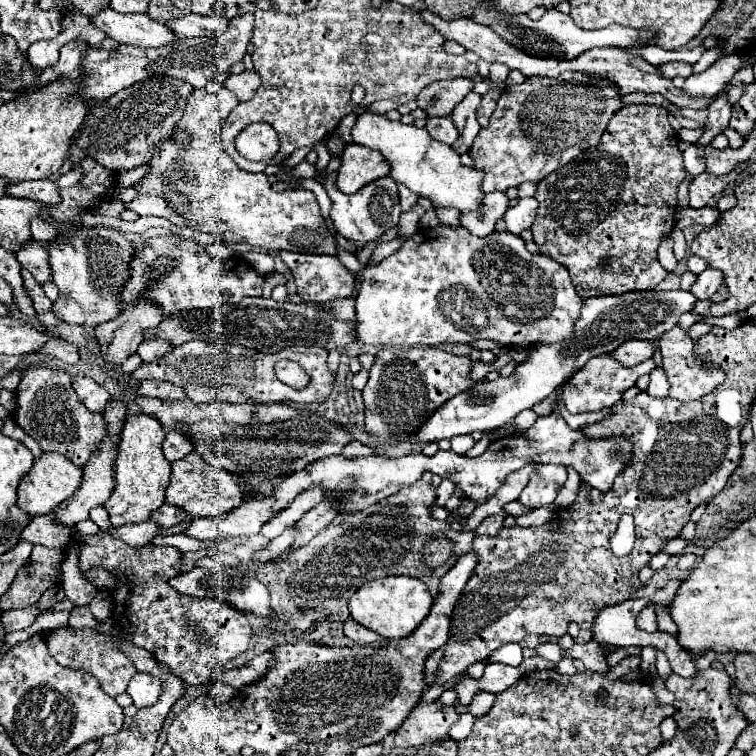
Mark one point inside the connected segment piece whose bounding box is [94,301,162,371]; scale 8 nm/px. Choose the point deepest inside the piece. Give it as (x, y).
(118, 339)

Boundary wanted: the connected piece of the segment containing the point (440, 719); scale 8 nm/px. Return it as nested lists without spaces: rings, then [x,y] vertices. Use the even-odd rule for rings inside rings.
[[[438,701],[418,705],[396,731],[396,747],[420,747],[448,739],[450,727],[458,721],[454,707],[442,707]]]

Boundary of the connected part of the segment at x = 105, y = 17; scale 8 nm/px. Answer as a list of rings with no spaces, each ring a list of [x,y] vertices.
[[[104,9],[92,17],[92,23],[118,43],[158,49],[178,41],[170,27],[150,19],[148,15],[124,15],[114,9]]]

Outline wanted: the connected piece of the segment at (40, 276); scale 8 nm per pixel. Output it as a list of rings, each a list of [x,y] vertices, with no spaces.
[[[26,243],[18,253],[16,259],[22,269],[30,271],[38,283],[50,279],[50,265],[48,265],[48,251],[42,245]]]

